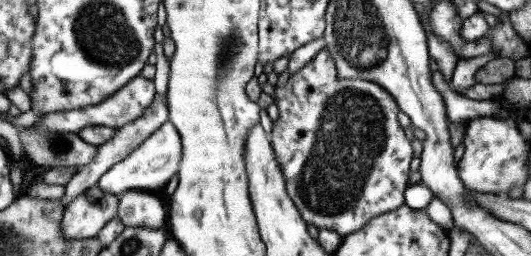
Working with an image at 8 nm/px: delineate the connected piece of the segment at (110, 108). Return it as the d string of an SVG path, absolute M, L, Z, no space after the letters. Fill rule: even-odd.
M137 75L131 80L127 81L123 87L115 91L111 96L101 100L96 105L89 105L81 107L80 109L73 109L71 111L57 111L43 115L39 123L35 123L33 128L39 128L41 132L69 132L76 134L81 128L85 126L103 126L118 128L129 124L133 120L137 120L145 110L149 108L154 97L154 85L152 80L145 79L141 75Z

